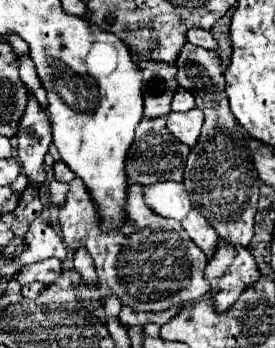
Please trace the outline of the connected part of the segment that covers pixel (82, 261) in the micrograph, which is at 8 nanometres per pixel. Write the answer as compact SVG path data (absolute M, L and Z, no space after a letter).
M78 249L74 253L74 267L78 273L84 273L84 277L88 277L88 281L92 281L92 277L96 277L92 273L92 257L88 257L88 253L84 253L84 249Z

